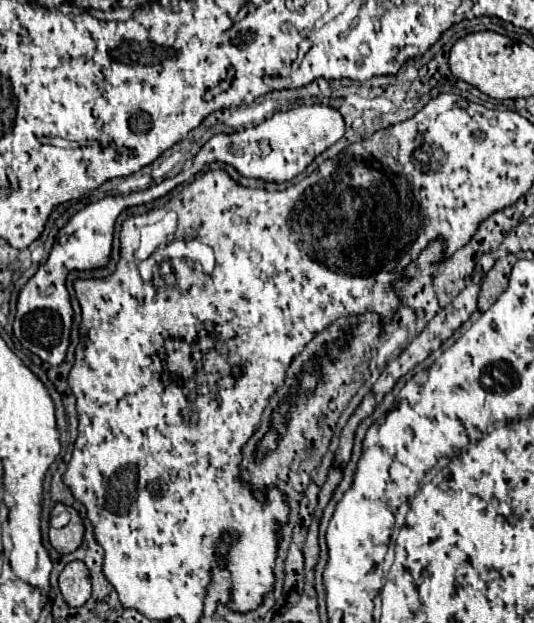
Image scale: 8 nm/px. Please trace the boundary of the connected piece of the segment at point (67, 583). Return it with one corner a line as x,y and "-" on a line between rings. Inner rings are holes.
82,561
68,563
58,577
58,585
68,607
82,607
92,591
90,573

